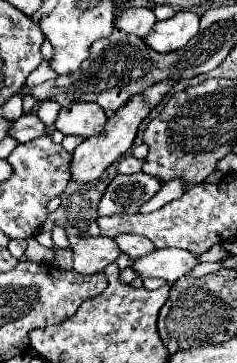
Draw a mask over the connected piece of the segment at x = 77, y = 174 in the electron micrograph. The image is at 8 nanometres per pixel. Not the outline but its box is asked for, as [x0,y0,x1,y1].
[70,80,176,184]

